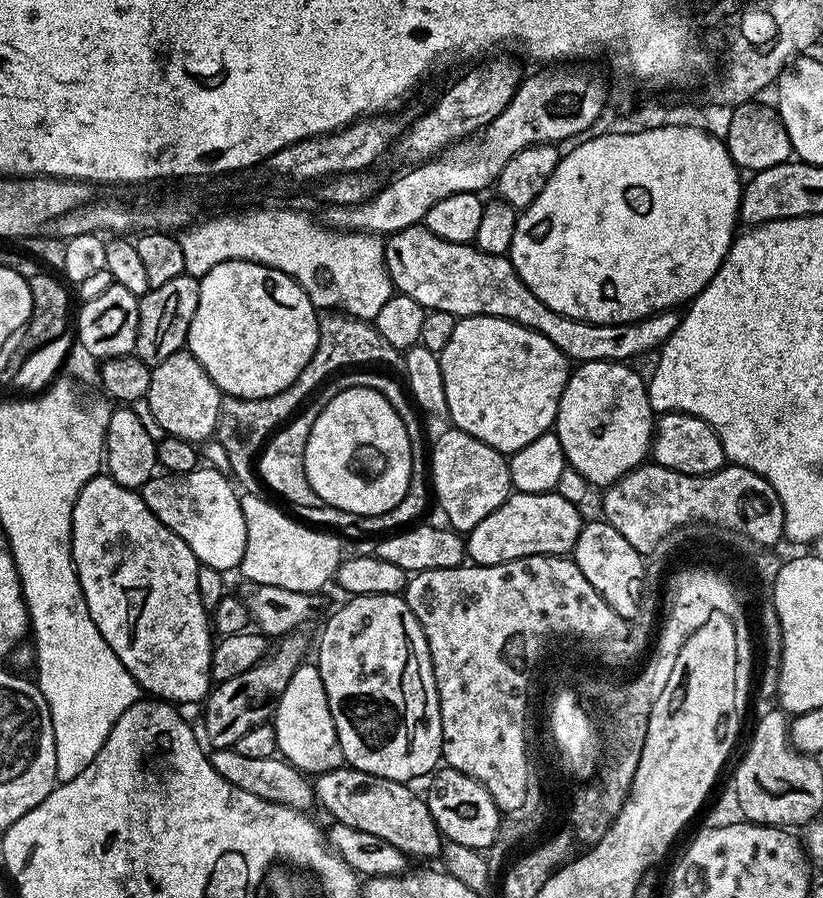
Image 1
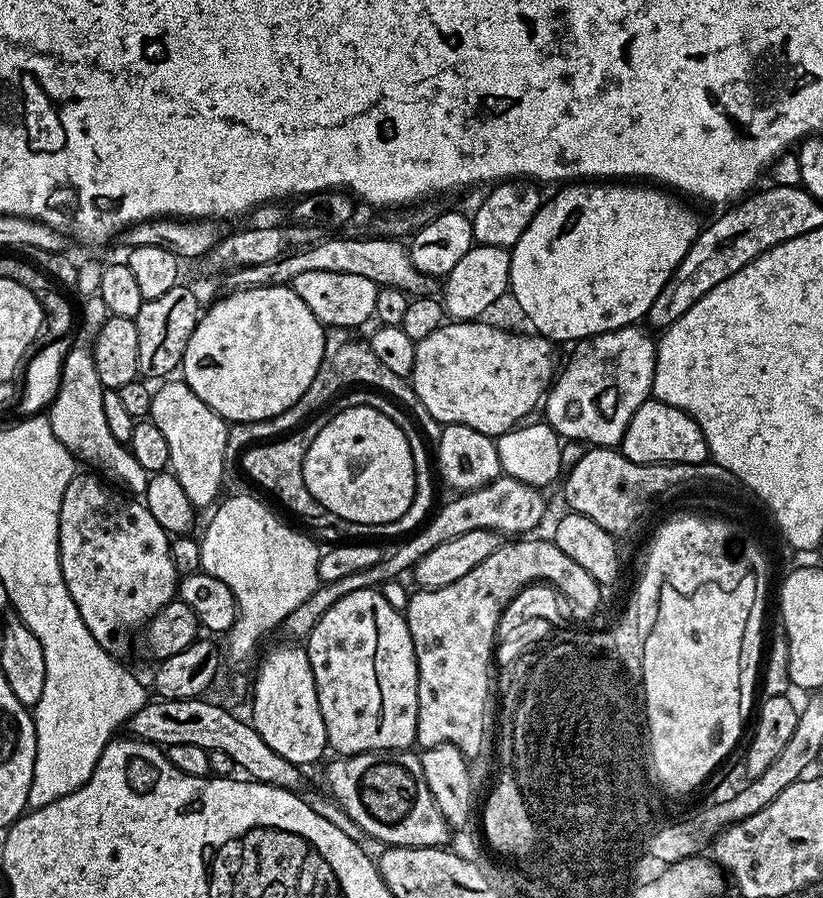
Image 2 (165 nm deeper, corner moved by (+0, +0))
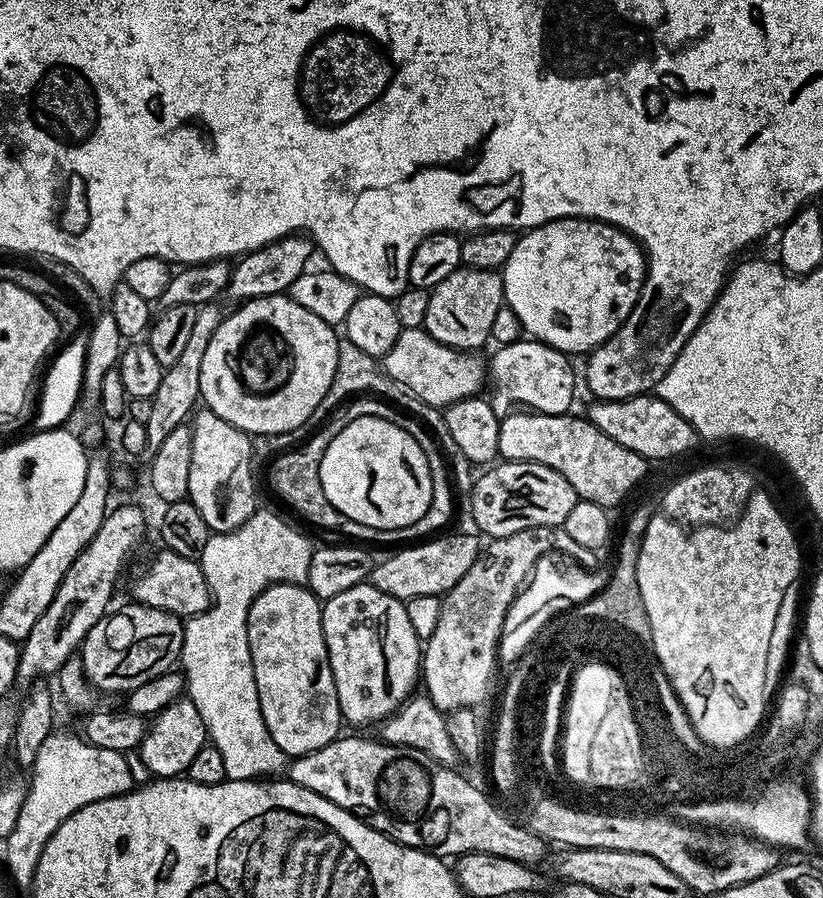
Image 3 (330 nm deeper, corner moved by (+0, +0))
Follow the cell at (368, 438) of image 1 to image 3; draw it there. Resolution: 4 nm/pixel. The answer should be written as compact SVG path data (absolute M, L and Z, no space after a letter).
M356 416L345 428L337 427L334 442L322 454L320 481L328 501L365 530L410 526L432 501L430 466L419 439L384 416Z

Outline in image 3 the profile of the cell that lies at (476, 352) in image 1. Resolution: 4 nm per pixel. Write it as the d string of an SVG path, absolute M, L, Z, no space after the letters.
M405 328L400 333L398 342L390 346L390 350L382 357L382 367L390 378L402 382L402 386L410 386L422 402L438 409L477 395L480 387L486 384L486 364L480 361L475 351L461 352L434 339L423 328Z

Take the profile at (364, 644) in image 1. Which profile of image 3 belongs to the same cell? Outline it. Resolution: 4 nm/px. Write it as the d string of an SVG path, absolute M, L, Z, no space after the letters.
M363 582L353 586L352 589L344 590L329 600L323 601L320 609L322 614L322 634L326 638L326 654L330 658L330 670L334 674L334 686L338 690L338 702L340 703L340 714L345 721L348 720L352 724L376 724L393 716L399 708L404 705L404 701L413 695L414 689L417 687L418 681L422 676L422 640L416 636L414 626L410 624L409 615L405 608L405 601L394 598L390 594L386 594L382 590L378 590L371 582Z

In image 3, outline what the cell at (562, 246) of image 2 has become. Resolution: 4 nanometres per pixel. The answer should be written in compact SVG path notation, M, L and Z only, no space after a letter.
M571 216L570 218L561 218L560 220L551 220L546 222L542 226L537 228L527 229L517 239L514 246L514 254L510 254L510 258L502 269L502 275L504 277L504 302L505 305L516 315L516 320L525 328L527 335L534 340L540 340L544 344L550 345L558 349L558 351L565 352L567 354L575 354L574 352L581 352L581 354L587 354L592 351L593 348L600 347L608 341L613 334L622 327L626 322L626 318L634 310L634 306L638 302L640 297L640 291L644 285L644 277L646 275L646 257L643 248L637 244L636 240L632 236L627 236L621 228L616 228L613 224L603 224L601 220L583 220L577 216Z

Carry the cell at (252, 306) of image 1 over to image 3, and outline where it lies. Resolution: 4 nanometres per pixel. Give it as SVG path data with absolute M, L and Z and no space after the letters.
M288 294L246 300L237 308L240 308L237 312L229 311L225 315L210 338L210 346L206 346L200 383L203 403L218 418L226 418L226 422L253 437L282 434L308 424L314 410L318 410L318 402L326 398L330 382L334 382L334 370L338 370L341 337L337 329L322 322L318 314L310 314L306 306L298 306Z

